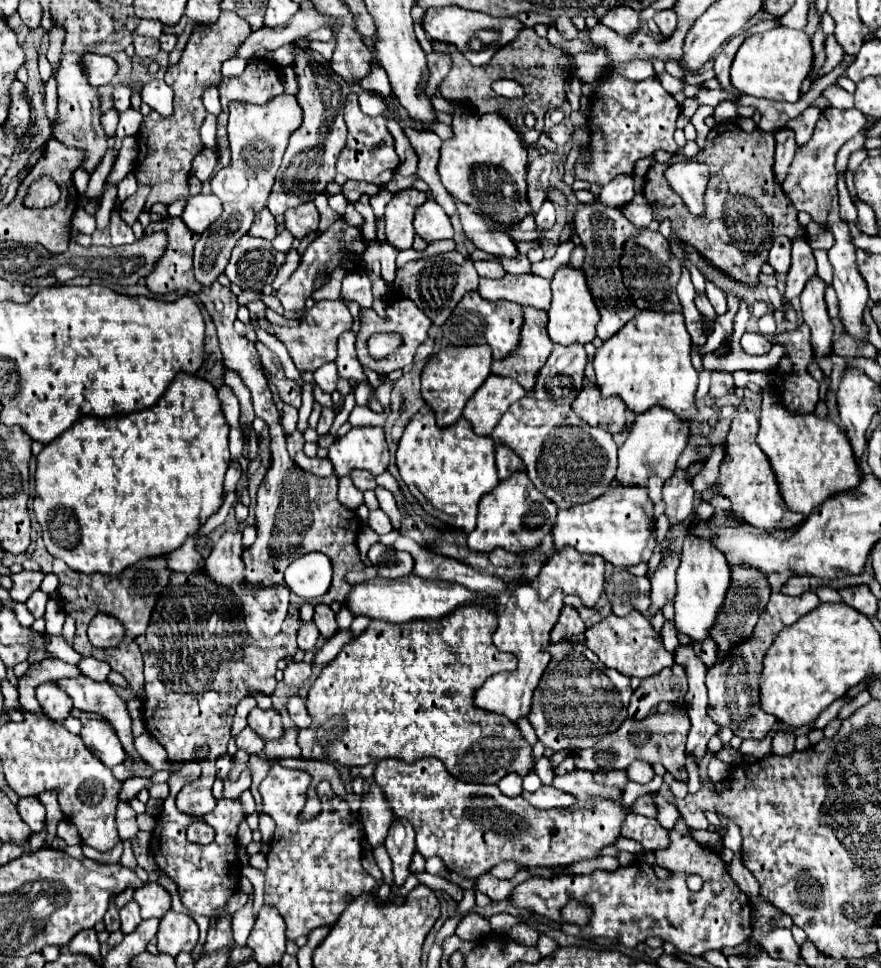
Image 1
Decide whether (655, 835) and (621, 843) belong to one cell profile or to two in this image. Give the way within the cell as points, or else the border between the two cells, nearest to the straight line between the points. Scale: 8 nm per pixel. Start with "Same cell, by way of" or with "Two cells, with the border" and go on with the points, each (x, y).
Two cells, with the border (620, 835), (622, 837), (633, 839), (637, 842), (640, 842), (644, 850)

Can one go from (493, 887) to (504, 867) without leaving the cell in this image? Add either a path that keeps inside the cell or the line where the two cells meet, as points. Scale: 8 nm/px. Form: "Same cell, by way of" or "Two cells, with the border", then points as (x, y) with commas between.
Two cells, with the border (490, 872), (491, 876), (495, 876), (495, 878), (512, 879), (514, 875), (520, 869), (523, 868)

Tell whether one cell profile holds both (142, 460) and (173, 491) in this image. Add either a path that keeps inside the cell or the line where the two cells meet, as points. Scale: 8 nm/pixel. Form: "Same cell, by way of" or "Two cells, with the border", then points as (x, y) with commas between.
Same cell, by way of (156, 479)

